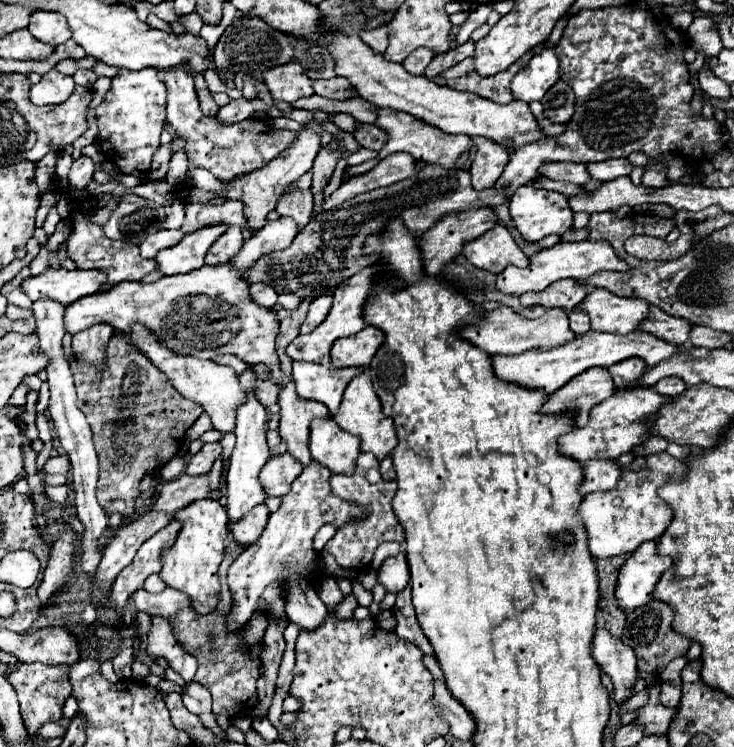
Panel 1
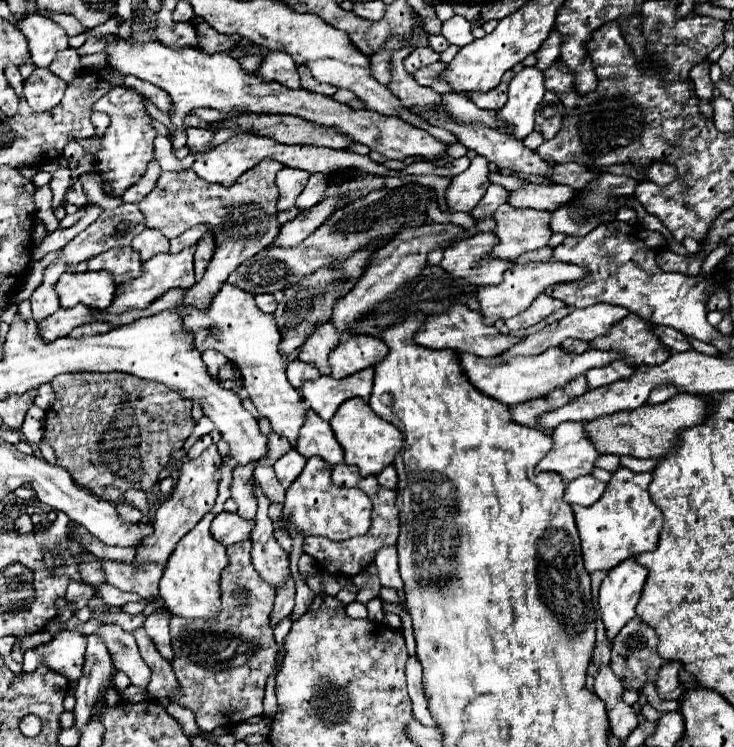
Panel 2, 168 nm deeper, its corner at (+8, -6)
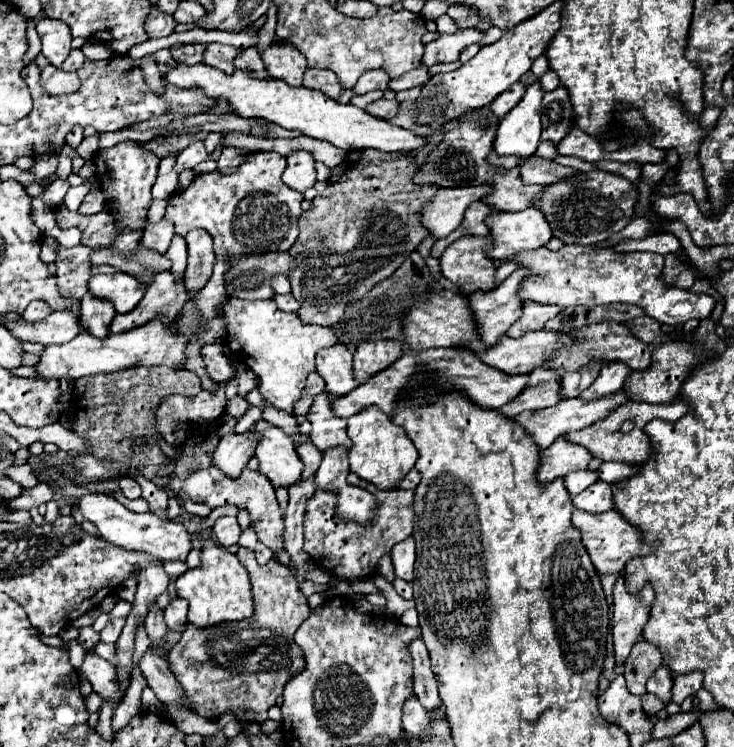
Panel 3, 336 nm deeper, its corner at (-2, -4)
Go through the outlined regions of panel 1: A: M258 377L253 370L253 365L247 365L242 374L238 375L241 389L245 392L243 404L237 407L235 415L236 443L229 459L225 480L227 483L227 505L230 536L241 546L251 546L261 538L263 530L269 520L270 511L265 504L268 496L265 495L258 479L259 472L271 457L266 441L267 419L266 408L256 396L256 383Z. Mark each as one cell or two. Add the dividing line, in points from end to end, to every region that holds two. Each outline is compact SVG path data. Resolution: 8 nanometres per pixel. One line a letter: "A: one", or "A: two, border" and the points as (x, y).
A: two, border (264, 503), (258, 503), (238, 520), (231, 520), (229, 522)

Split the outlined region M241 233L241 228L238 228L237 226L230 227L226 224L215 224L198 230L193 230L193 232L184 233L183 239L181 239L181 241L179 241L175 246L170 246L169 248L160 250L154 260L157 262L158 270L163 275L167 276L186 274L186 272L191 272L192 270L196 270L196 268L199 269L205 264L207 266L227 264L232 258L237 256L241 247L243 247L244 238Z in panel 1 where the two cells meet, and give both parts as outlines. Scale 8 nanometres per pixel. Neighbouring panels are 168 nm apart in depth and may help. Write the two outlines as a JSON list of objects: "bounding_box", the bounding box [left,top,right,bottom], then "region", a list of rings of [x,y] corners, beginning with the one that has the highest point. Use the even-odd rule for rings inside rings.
[{"bounding_box":[154,224,229,276],"region":[[[215,224],[184,233],[178,244],[157,253],[154,260],[157,262],[158,270],[163,275],[171,276],[186,274],[203,267],[207,251],[229,227],[226,224]]]},{"bounding_box":[204,226,244,266],"region":[[[237,226],[229,227],[207,251],[204,258],[205,264],[207,266],[219,266],[220,264],[227,264],[232,258],[237,256],[244,243],[241,233],[241,228]]]}]

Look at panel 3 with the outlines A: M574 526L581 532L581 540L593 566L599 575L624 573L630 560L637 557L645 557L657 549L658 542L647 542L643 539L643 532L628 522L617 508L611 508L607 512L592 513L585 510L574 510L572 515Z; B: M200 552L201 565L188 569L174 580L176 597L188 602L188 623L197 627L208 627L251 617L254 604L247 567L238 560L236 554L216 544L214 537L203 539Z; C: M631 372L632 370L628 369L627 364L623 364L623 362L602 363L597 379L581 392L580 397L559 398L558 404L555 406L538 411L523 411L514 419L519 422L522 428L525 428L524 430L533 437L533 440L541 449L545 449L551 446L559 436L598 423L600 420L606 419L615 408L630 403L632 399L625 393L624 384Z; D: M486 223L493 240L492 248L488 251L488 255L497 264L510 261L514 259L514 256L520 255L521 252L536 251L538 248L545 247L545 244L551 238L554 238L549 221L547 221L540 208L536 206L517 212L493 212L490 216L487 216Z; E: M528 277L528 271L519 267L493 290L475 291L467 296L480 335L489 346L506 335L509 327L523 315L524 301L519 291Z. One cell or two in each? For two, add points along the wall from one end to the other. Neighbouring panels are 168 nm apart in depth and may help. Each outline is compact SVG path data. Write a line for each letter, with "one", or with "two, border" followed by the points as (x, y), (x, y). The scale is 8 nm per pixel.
A: one
B: one
C: two, border (623, 389), (619, 388), (616, 391), (607, 392), (595, 399), (587, 400), (580, 397)
D: one
E: one

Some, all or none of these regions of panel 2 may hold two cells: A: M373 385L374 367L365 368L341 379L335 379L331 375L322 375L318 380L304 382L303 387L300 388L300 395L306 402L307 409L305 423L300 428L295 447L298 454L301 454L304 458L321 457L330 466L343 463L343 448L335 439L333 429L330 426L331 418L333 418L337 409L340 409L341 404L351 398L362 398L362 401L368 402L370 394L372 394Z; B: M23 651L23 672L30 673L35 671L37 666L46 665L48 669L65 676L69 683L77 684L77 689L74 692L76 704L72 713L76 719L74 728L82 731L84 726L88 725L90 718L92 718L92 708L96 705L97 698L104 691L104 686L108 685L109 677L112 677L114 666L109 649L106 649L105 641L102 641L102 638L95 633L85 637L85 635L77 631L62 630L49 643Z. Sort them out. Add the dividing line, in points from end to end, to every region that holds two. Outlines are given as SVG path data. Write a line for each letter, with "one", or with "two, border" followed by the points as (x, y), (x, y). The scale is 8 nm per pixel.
A: two, border (307, 407), (309, 406), (320, 417), (329, 421)
B: two, border (87, 637), (84, 662), (81, 667), (80, 677), (76, 682)

